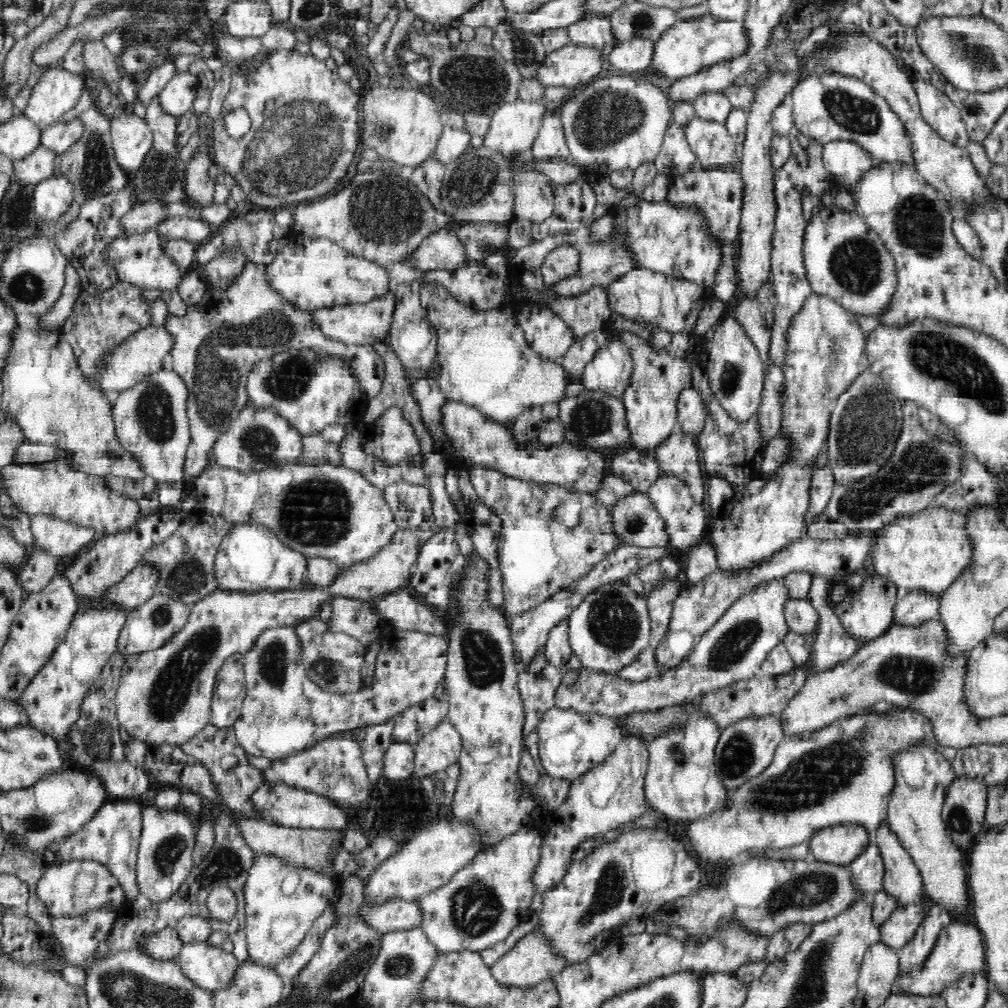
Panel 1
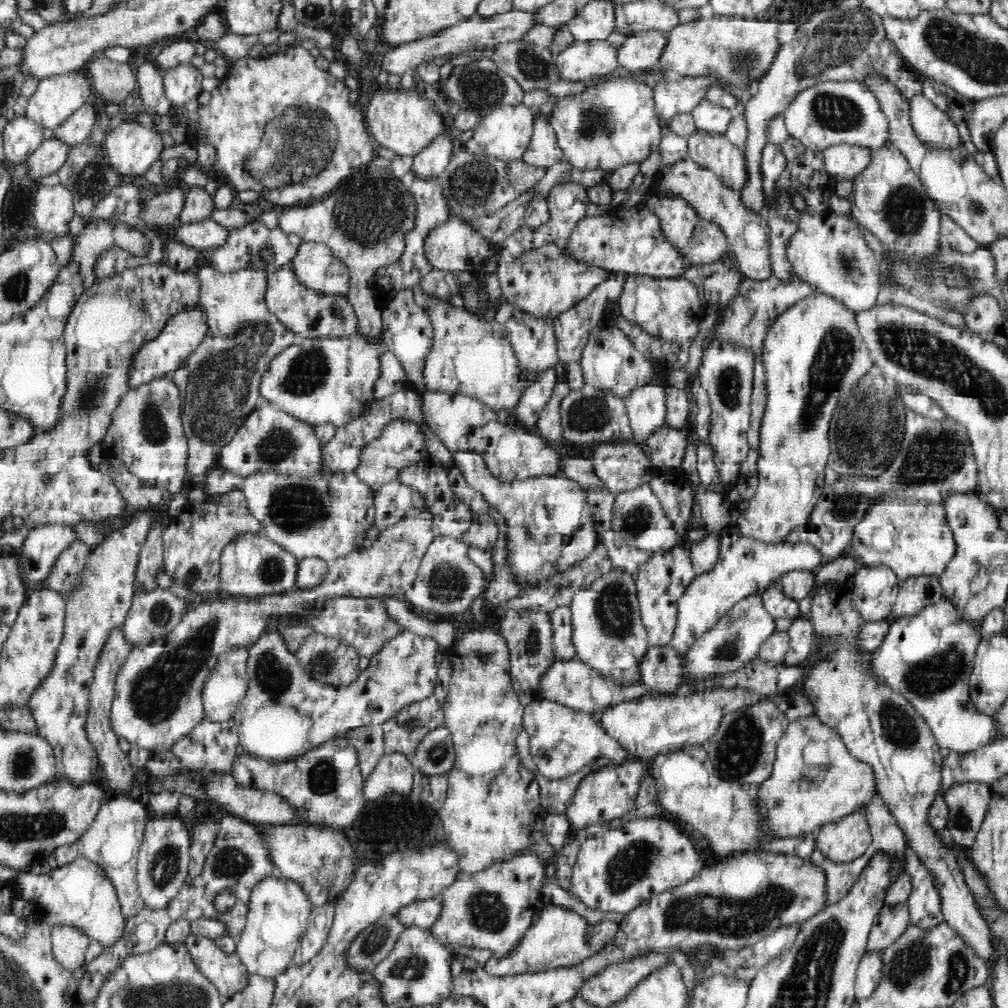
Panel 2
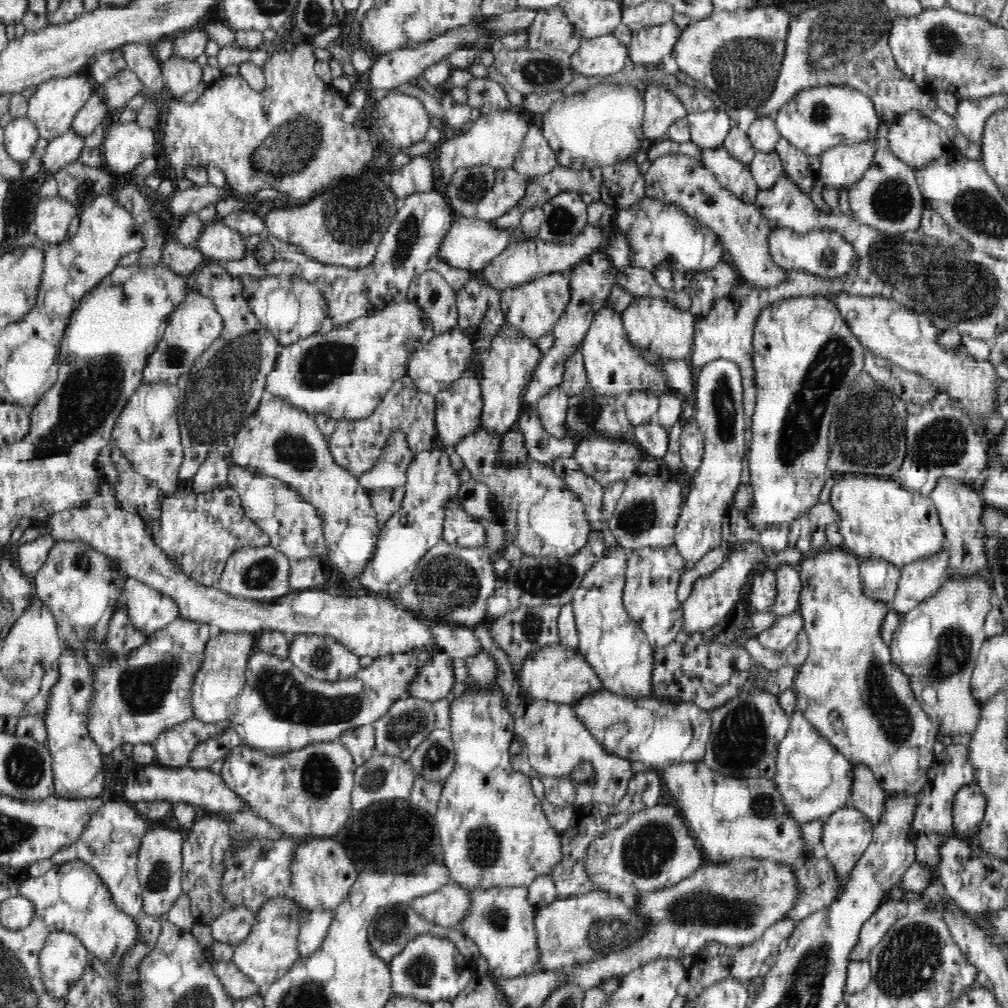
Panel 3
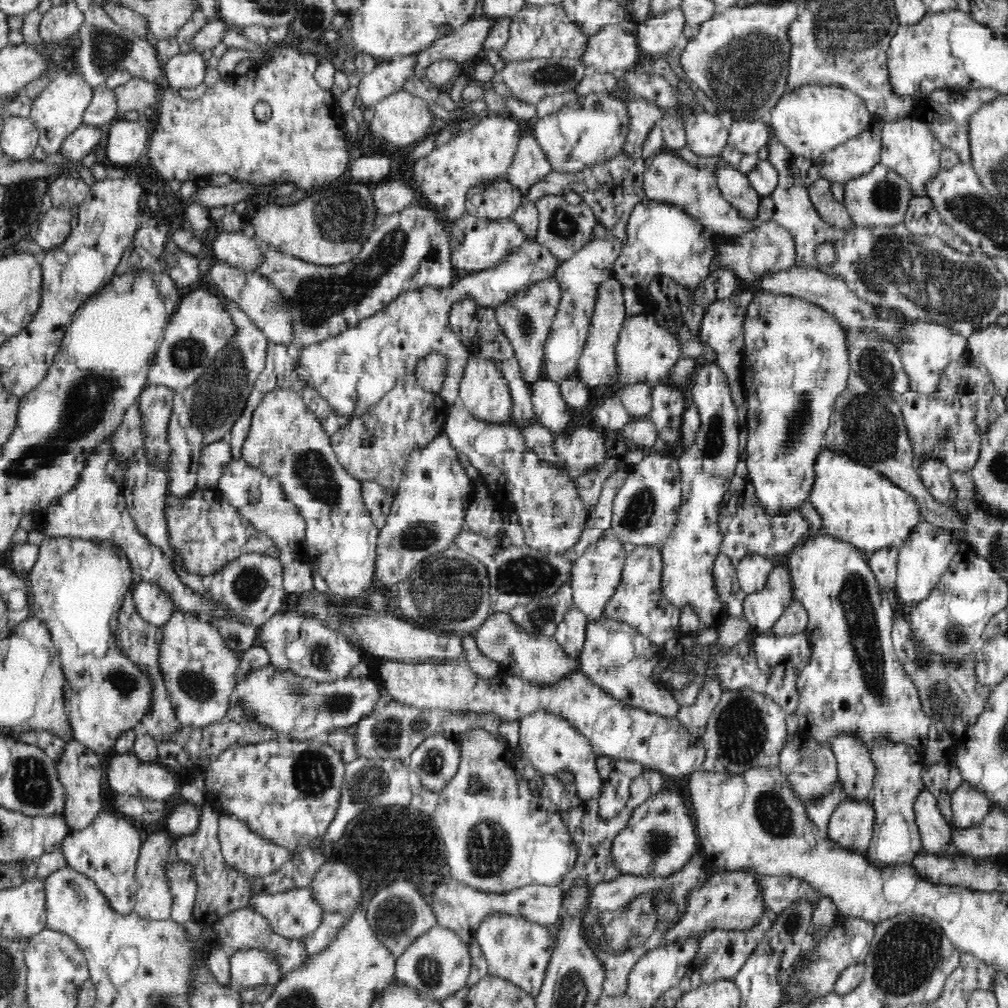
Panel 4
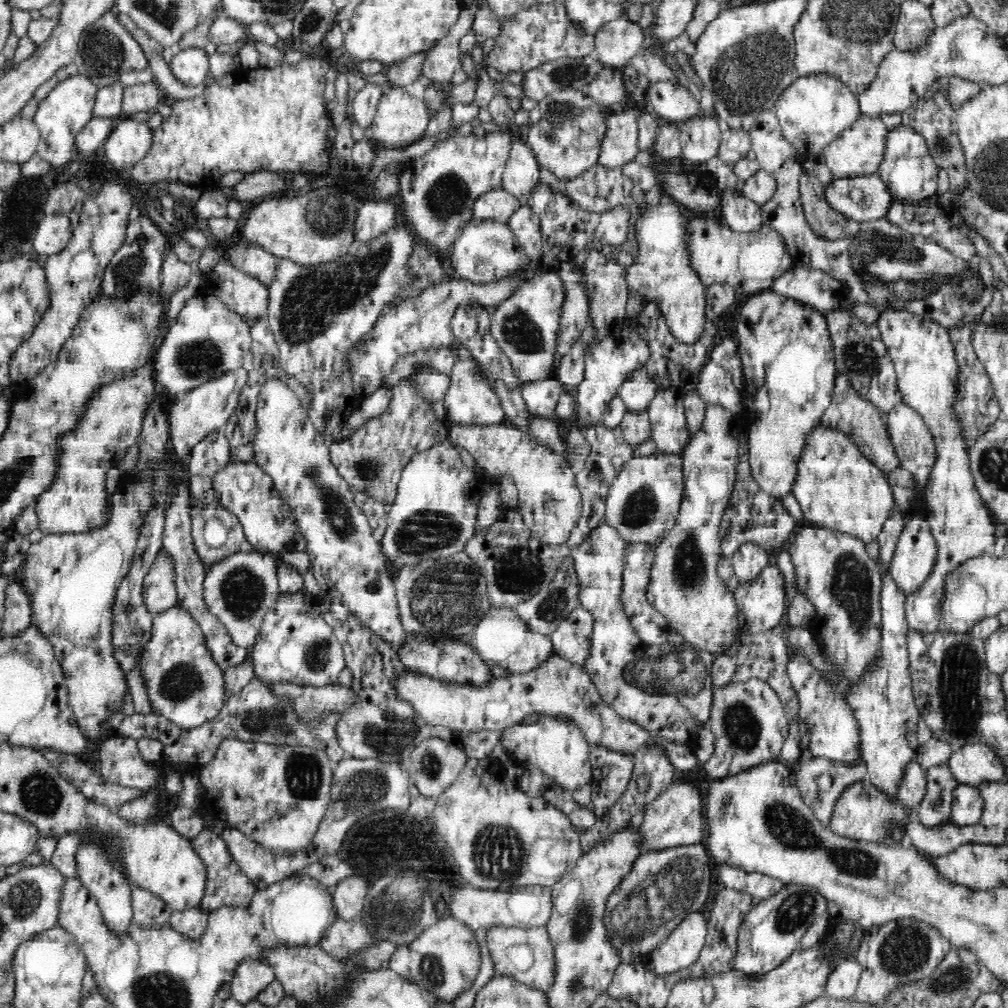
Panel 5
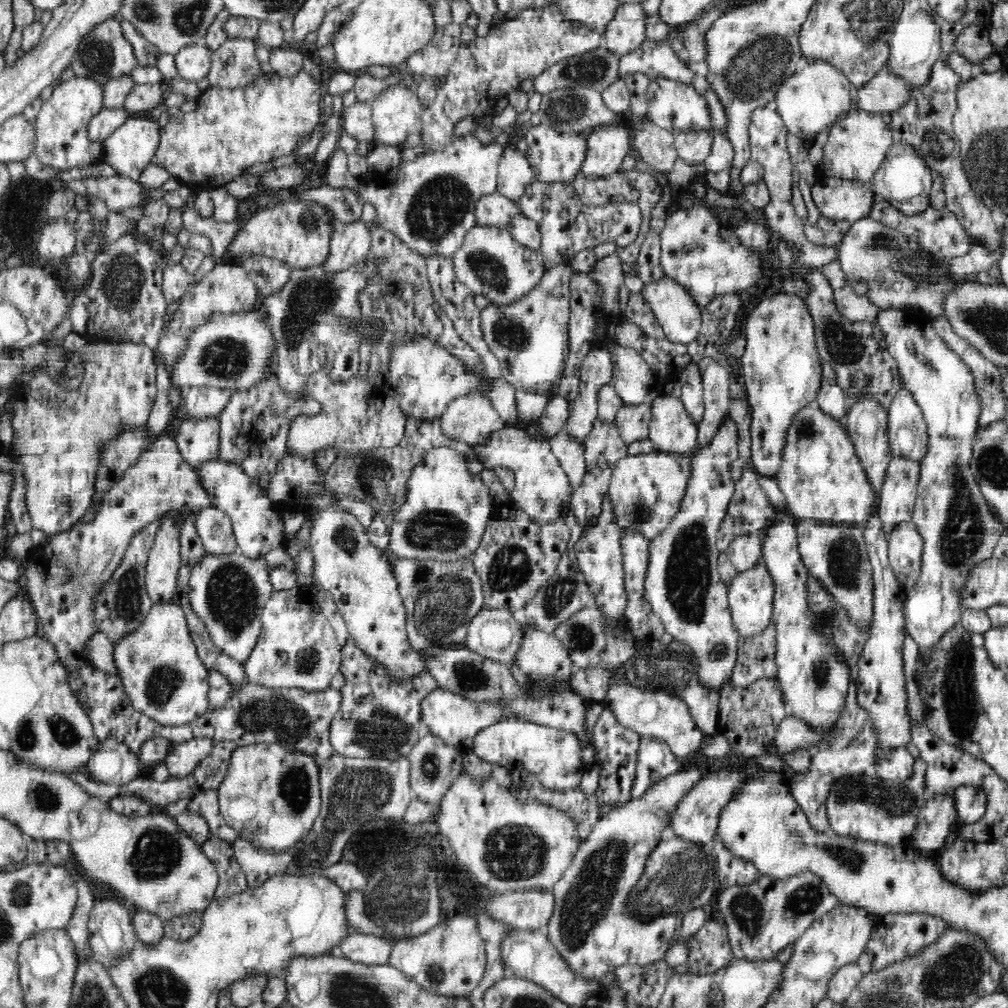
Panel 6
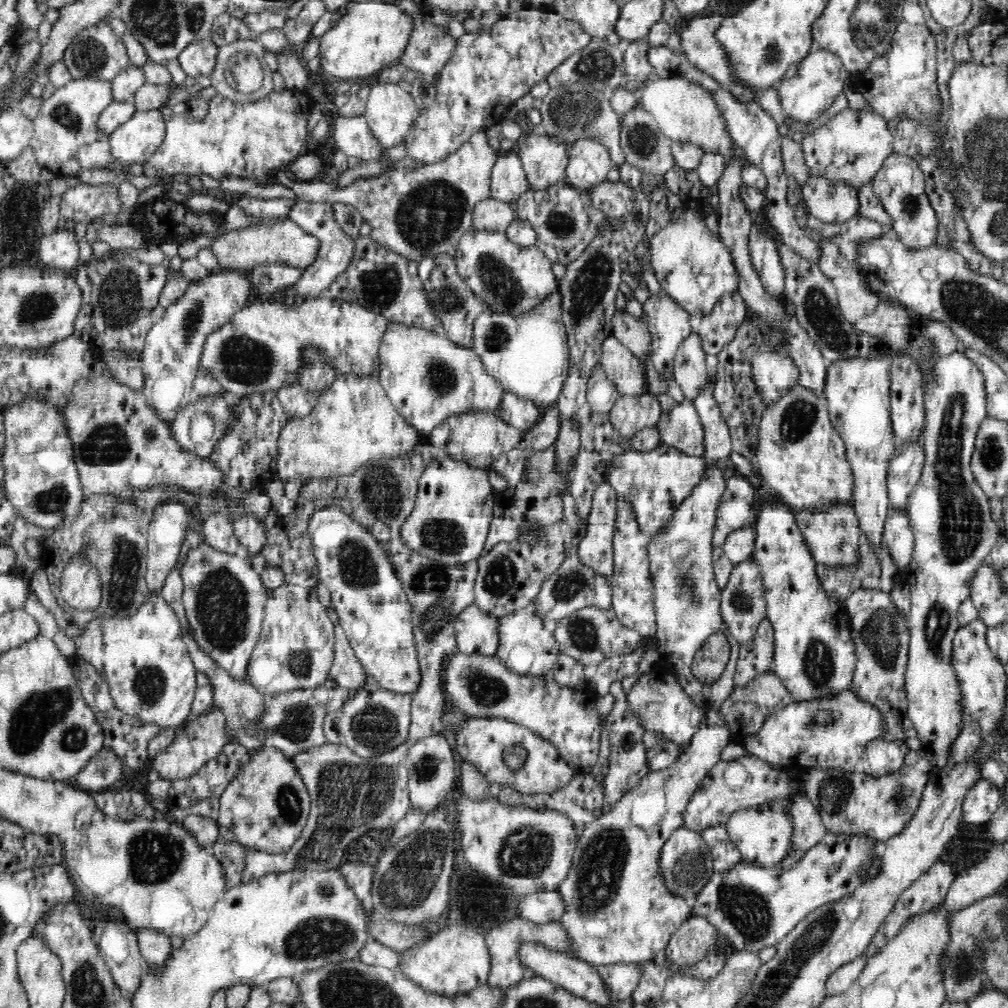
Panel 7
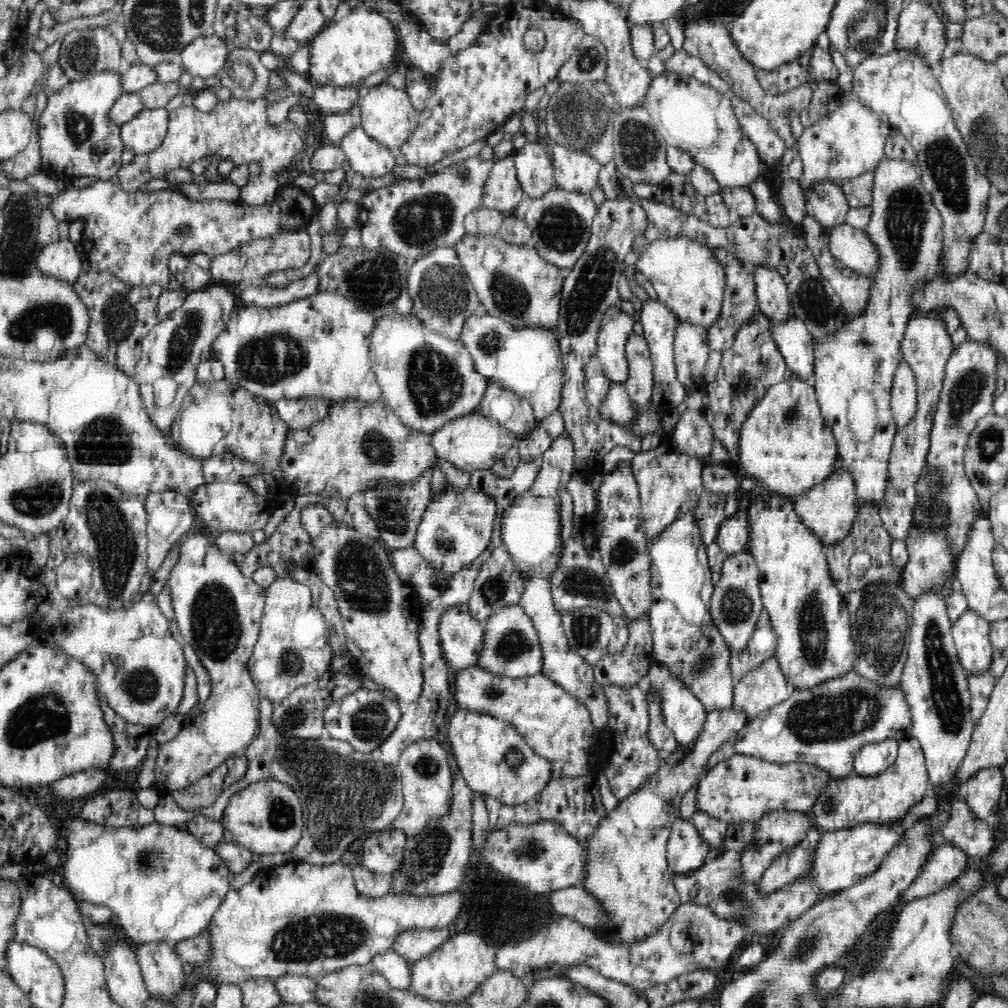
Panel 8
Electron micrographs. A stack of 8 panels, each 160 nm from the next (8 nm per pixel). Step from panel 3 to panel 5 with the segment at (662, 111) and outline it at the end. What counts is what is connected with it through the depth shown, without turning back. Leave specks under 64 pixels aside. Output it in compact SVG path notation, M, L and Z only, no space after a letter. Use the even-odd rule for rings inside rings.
M639 106L608 116L608 132L603 140L599 163L614 168L628 164L638 154Z

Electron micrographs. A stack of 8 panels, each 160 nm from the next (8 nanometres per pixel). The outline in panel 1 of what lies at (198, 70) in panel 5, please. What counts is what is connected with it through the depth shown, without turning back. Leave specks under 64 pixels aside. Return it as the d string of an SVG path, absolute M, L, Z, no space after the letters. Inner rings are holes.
M189 71L176 72L157 94L159 105L166 114L174 117L191 115L193 102L199 90L198 76Z

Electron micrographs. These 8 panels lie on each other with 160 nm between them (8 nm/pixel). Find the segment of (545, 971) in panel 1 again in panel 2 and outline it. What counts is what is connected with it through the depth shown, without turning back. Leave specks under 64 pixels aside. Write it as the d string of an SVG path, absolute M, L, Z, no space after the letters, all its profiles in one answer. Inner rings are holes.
M544 903L542 909L536 912L532 924L520 937L516 946L513 946L512 950L509 950L503 957L492 956L484 968L491 975L504 977L578 966L588 958L600 954L616 938L618 932L619 923L614 921L601 919L592 926L582 915L565 906Z

